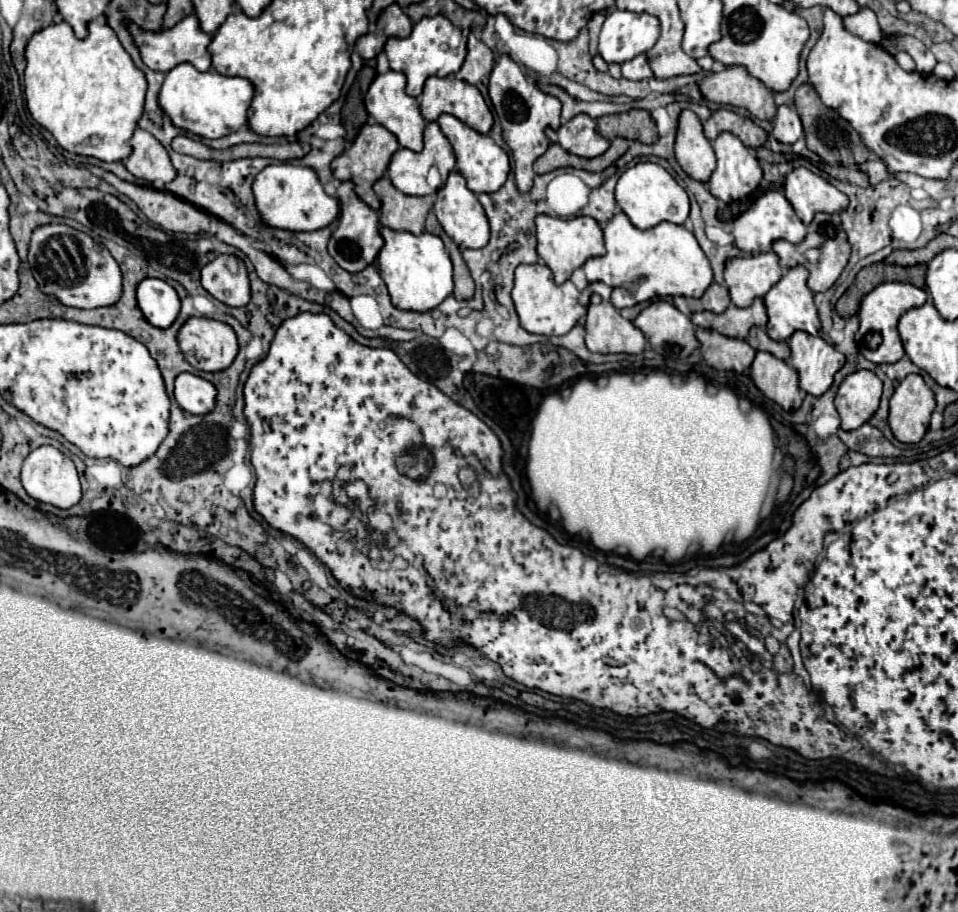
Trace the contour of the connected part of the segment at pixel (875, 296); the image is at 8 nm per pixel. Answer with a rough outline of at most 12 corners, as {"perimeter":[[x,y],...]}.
{"perimeter":[[881,283],[859,307],[859,353],[873,363],[905,355],[899,317],[927,293],[911,283]]}

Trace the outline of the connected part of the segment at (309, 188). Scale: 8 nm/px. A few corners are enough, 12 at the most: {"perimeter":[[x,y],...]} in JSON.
{"perimeter":[[269,165],[255,177],[261,223],[297,233],[329,227],[339,201],[315,171]]}

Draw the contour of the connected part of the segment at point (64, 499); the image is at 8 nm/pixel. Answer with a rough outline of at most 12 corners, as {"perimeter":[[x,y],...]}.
{"perimeter":[[43,445],[41,457],[21,473],[23,489],[35,501],[69,509],[79,503],[75,463]]}

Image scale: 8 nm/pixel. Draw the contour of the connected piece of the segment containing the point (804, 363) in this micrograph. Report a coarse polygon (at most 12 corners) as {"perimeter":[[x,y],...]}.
{"perimeter":[[793,333],[787,363],[799,387],[823,395],[845,355],[821,337]]}

